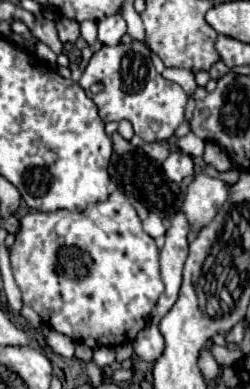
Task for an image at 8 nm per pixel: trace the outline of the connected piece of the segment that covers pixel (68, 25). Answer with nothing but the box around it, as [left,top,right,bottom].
[55,18,79,44]

